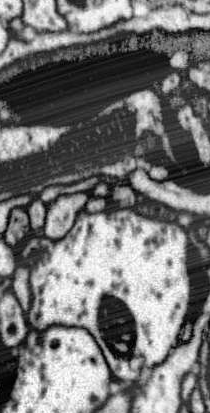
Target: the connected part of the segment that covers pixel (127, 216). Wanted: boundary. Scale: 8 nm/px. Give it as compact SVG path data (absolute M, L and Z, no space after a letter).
M79 211L73 229L59 241L51 241L47 237L29 237L25 241L23 251L19 251L19 265L27 265L31 275L29 275L29 289L31 289L31 309L27 313L27 321L33 329L37 331L45 331L51 325L77 325L87 329L93 339L97 341L97 345L101 347L105 361L113 373L115 379L119 379L121 383L135 383L133 379L137 377L135 371L129 369L129 357L133 355L143 355L147 359L147 367L155 367L159 363L165 361L165 357L169 355L169 351L177 345L179 341L179 331L185 323L189 305L192 302L192 278L189 269L189 239L183 227L179 227L177 223L171 221L159 221L159 219L151 219L145 215L139 215L137 211L101 211L99 215L95 213L87 213L87 211Z

